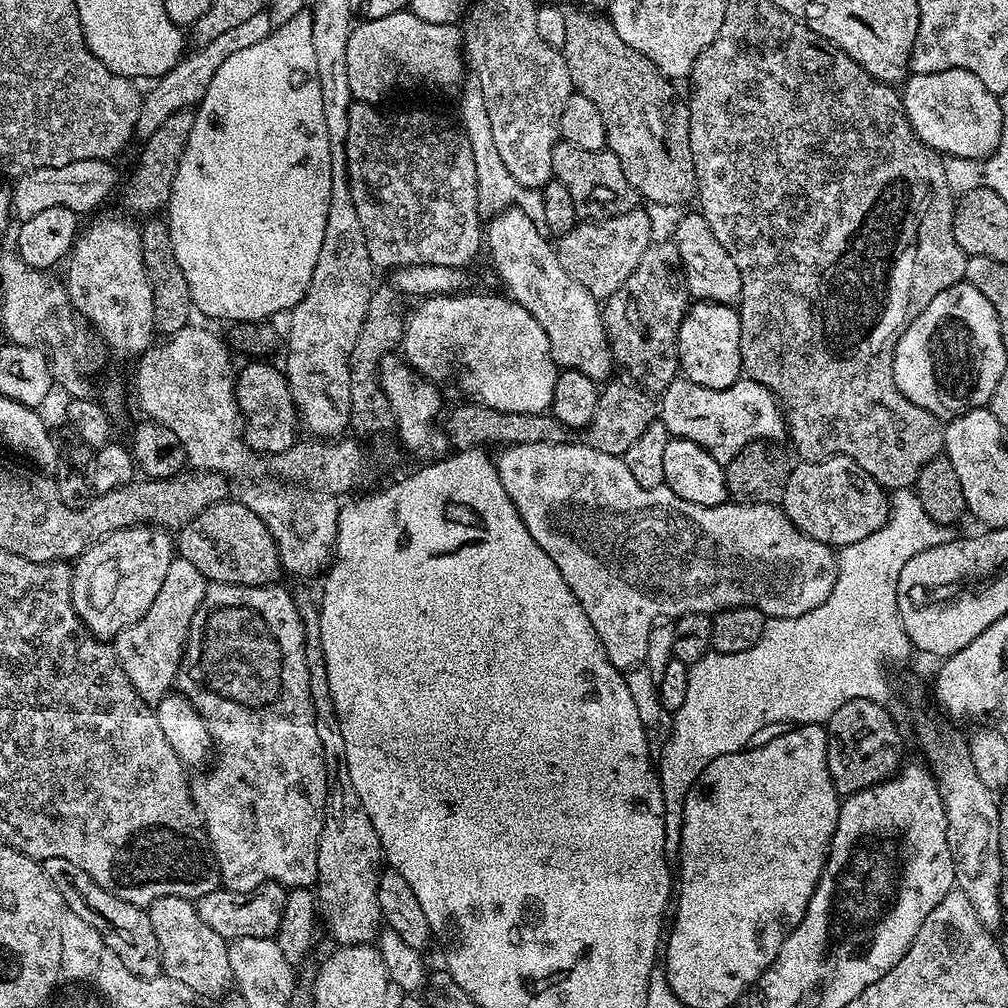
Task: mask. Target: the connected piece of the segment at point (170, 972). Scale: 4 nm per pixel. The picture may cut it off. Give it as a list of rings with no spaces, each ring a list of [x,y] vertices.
[[[158,898],[146,909],[150,918],[150,926],[154,926],[154,938],[158,938],[158,950],[160,951],[160,970],[163,975],[174,978],[174,982],[183,982],[190,986],[190,990],[197,997],[223,996],[224,992],[232,984],[232,971],[230,970],[230,956],[228,954],[229,941],[223,940],[202,918],[198,918],[198,910],[193,901],[186,898]]]

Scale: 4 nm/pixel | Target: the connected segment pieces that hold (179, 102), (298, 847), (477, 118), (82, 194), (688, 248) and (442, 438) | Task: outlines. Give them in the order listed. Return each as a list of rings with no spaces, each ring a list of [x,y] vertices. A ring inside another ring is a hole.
[[[268,12],[253,14],[247,22],[242,22],[238,27],[229,30],[227,34],[214,38],[214,42],[206,42],[206,46],[196,48],[181,56],[180,61],[165,76],[159,77],[153,83],[156,85],[149,92],[143,93],[136,132],[146,138],[150,134],[154,134],[154,130],[158,130],[158,126],[162,126],[162,122],[166,122],[166,118],[170,118],[170,114],[195,109],[206,94],[206,89],[210,87],[210,78],[214,78],[218,66],[222,66],[222,62],[226,62],[226,58],[230,58],[230,54],[235,54],[237,50],[246,50],[246,46],[254,46],[256,43],[262,42],[262,38],[266,38],[272,33],[272,29]]]
[[[209,583],[206,594],[202,598],[202,606],[198,606],[198,610],[194,614],[194,618],[190,622],[190,630],[188,631],[188,641],[184,647],[184,657],[180,660],[180,669],[176,672],[175,687],[178,689],[179,695],[185,696],[192,703],[194,710],[204,719],[208,727],[208,733],[212,736],[212,747],[216,756],[216,765],[201,778],[200,781],[191,785],[192,800],[196,803],[196,809],[200,812],[200,817],[204,820],[204,829],[208,831],[208,843],[210,845],[211,855],[214,857],[214,867],[220,871],[220,883],[223,887],[229,888],[232,892],[250,893],[258,886],[263,884],[282,884],[285,889],[294,888],[312,888],[316,882],[316,871],[318,870],[318,842],[322,834],[322,826],[324,825],[324,811],[326,810],[326,802],[328,801],[328,771],[326,770],[326,762],[322,758],[322,738],[318,738],[318,726],[314,726],[314,702],[310,702],[310,674],[306,670],[306,654],[304,653],[304,623],[298,614],[298,606],[296,605],[295,595],[291,591],[280,588],[276,584],[263,584],[261,588],[254,586],[238,586],[237,584],[214,584]]]
[[[474,74],[465,75],[460,94],[459,123],[462,125],[462,131],[468,136],[470,150],[474,150],[474,170],[478,178],[478,202],[481,213],[495,214],[515,206],[525,212],[534,223],[544,221],[540,192],[535,188],[524,188],[520,185],[510,174],[510,170],[506,170],[506,162],[502,162],[498,155],[498,146],[494,146],[494,134],[490,131],[490,114],[486,114],[482,82]]]
[[[83,160],[82,162],[70,162],[66,166],[42,166],[35,168],[29,172],[22,172],[15,177],[14,183],[11,185],[10,195],[12,198],[12,214],[17,221],[23,222],[34,218],[34,214],[42,214],[42,210],[50,210],[54,206],[62,206],[66,210],[74,210],[77,214],[84,212],[95,213],[100,203],[111,194],[117,191],[118,180],[116,184],[116,168],[115,163],[107,160]]]
[[[699,211],[681,215],[676,224],[674,243],[680,255],[680,267],[684,285],[693,301],[709,300],[715,304],[735,305],[742,294],[742,274],[738,266],[734,266],[734,258],[726,254],[722,242],[714,238],[714,230],[710,230],[710,222],[701,216]]]
[[[396,354],[384,357],[384,361],[380,364],[380,378],[386,398],[390,398],[390,406],[396,415],[395,431],[400,432],[401,441],[399,440],[399,443],[405,449],[408,447],[412,452],[429,452],[429,457],[432,458],[443,457],[449,451],[450,445],[445,433],[441,431],[438,424],[435,424],[436,419],[438,419],[437,421],[441,419],[441,389],[416,372],[407,360]]]

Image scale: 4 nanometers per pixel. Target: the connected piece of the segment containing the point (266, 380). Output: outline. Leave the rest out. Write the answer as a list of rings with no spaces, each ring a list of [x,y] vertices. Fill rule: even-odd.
[[[248,364],[236,377],[236,401],[244,421],[244,440],[257,454],[290,450],[298,439],[298,413],[283,371],[272,364]]]

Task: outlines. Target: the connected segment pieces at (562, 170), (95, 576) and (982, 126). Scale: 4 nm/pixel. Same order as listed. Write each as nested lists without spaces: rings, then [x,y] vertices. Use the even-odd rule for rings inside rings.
[[[561,140],[554,146],[552,174],[558,182],[562,182],[562,186],[566,186],[566,190],[570,190],[570,198],[574,198],[574,210],[581,221],[608,220],[611,216],[626,214],[638,206],[638,194],[634,186],[630,186],[626,174],[622,174],[619,158],[607,150],[582,150]]]
[[[135,524],[122,530],[114,530],[114,534],[90,546],[90,550],[77,556],[74,561],[72,601],[76,617],[97,638],[111,641],[122,629],[138,622],[138,618],[142,618],[142,614],[150,610],[150,602],[154,602],[154,598],[158,595],[158,590],[166,578],[166,570],[170,570],[172,559],[174,559],[174,536],[171,531],[151,524]]]
[[[955,68],[934,74],[912,74],[903,81],[904,112],[916,137],[945,157],[986,160],[1002,138],[1000,96],[986,90],[970,70]]]

